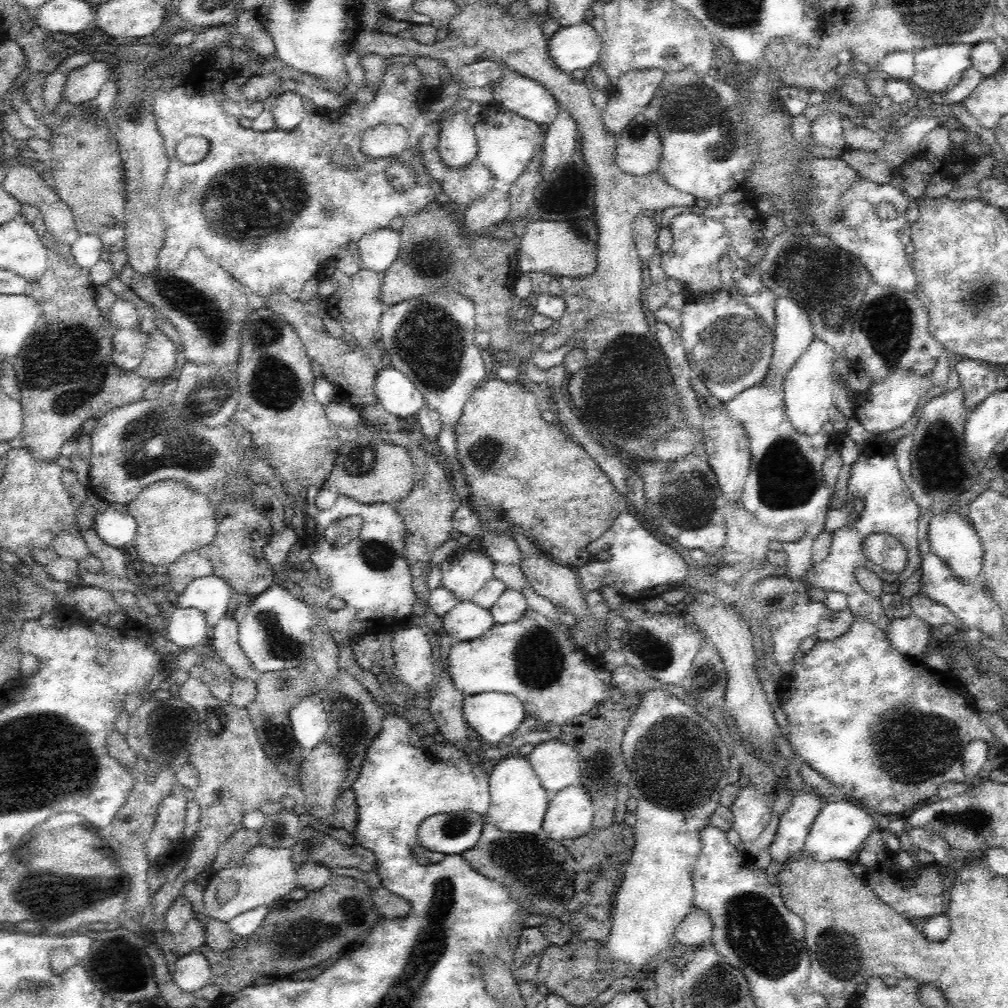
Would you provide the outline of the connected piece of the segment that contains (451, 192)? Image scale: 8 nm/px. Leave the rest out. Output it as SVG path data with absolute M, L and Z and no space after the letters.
M443 120L429 123L422 134L420 151L428 174L442 184L444 194L458 204L472 204L478 196L494 188L494 175L481 163L472 162L467 167L452 169L442 163L437 147Z

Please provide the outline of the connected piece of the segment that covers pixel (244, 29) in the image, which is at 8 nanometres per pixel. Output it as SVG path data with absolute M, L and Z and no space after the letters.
M243 9L238 16L236 32L244 36L243 49L250 51L260 59L270 59L275 56L276 48L274 40L262 26L262 22L256 18L254 10Z

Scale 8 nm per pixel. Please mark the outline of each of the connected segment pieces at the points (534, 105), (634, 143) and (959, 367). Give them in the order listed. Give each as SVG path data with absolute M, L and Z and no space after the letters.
M510 72L494 83L493 94L498 105L544 127L558 114L557 100L547 89L526 76Z
M642 113L636 115L620 135L616 163L630 175L647 175L662 160L662 141L656 125Z
M959 358L955 369L959 374L961 387L964 391L964 406L969 411L998 390L996 372L990 366L986 366L984 362Z

